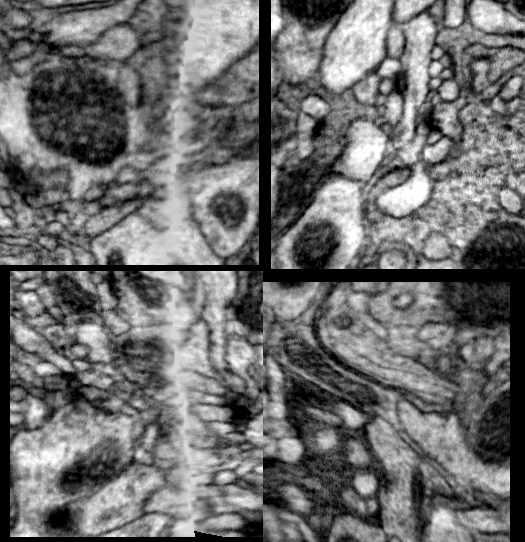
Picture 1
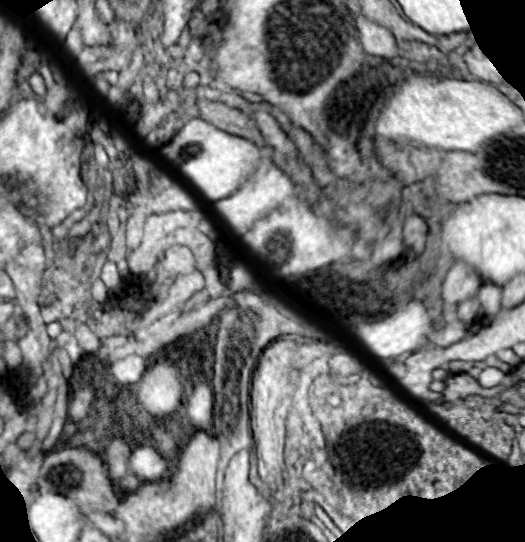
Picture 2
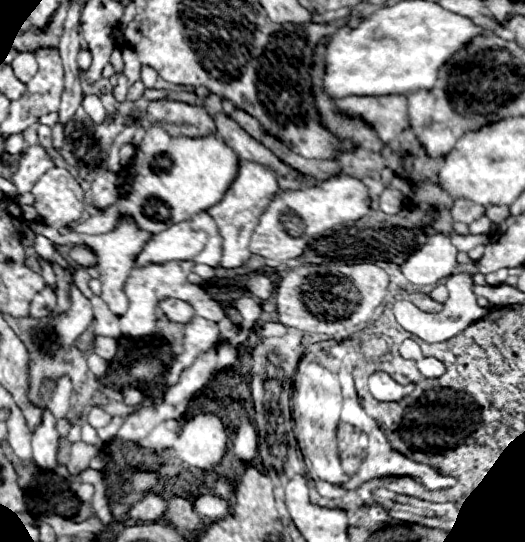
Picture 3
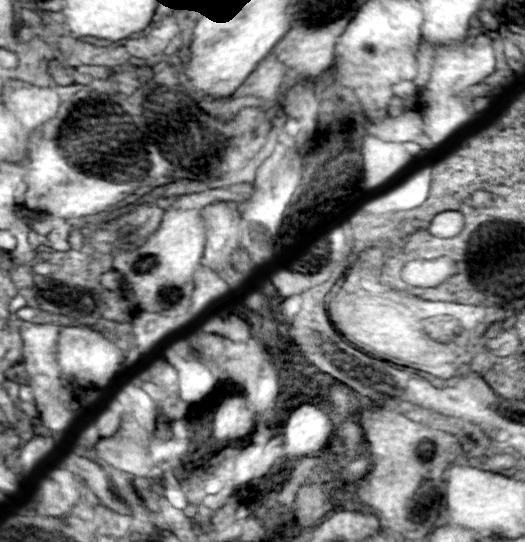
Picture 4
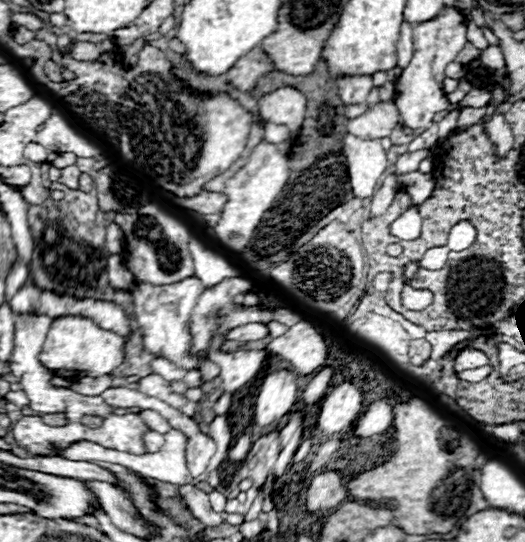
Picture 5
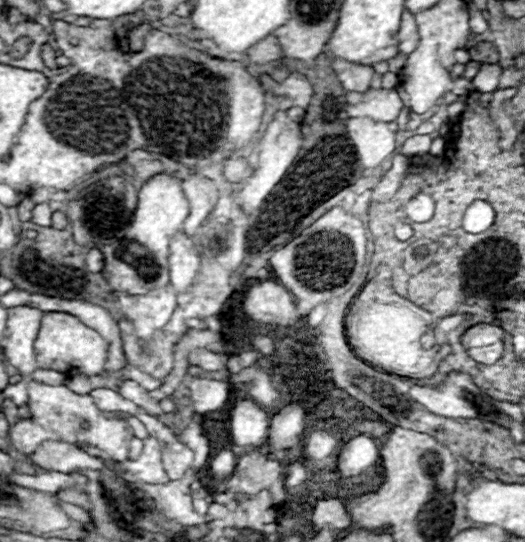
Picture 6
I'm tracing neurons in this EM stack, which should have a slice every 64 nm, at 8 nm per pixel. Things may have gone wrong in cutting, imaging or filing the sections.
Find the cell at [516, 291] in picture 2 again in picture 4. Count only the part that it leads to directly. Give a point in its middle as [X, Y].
[425, 54]

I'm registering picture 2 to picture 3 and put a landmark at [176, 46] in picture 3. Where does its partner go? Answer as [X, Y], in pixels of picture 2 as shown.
[249, 51]

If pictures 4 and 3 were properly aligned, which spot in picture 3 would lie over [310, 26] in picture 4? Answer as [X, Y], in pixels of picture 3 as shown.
[456, 100]

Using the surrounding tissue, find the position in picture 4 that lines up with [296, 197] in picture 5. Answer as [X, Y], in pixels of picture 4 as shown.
[311, 194]

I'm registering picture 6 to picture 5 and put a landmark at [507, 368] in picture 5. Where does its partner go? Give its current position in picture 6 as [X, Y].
[521, 351]

